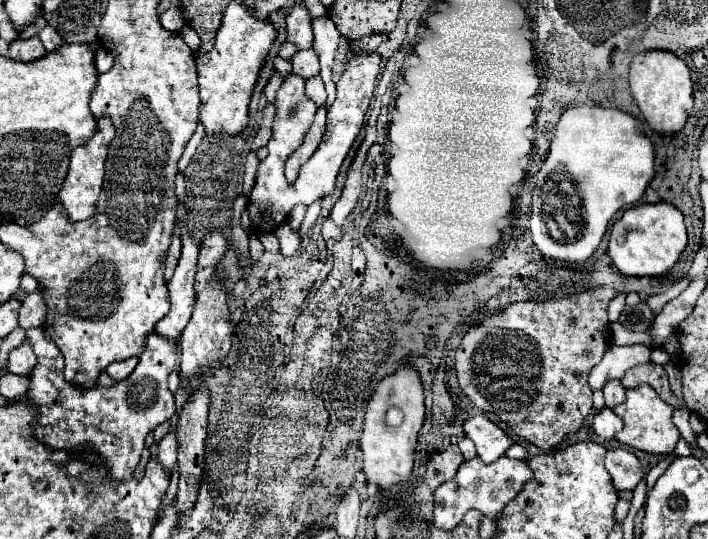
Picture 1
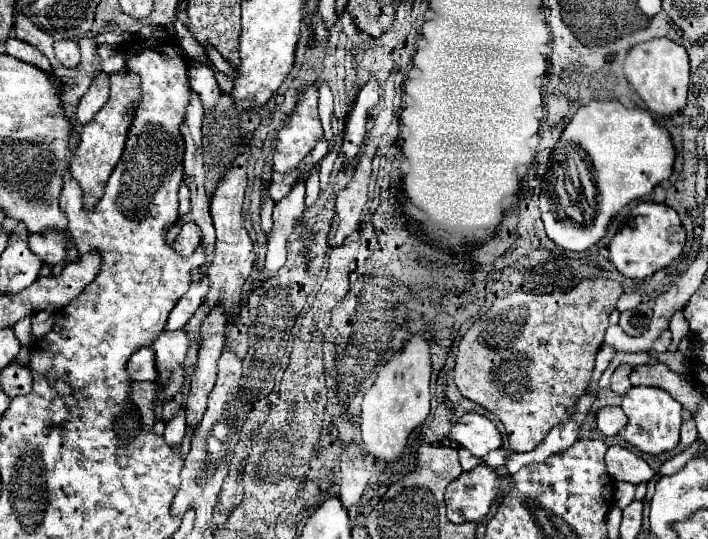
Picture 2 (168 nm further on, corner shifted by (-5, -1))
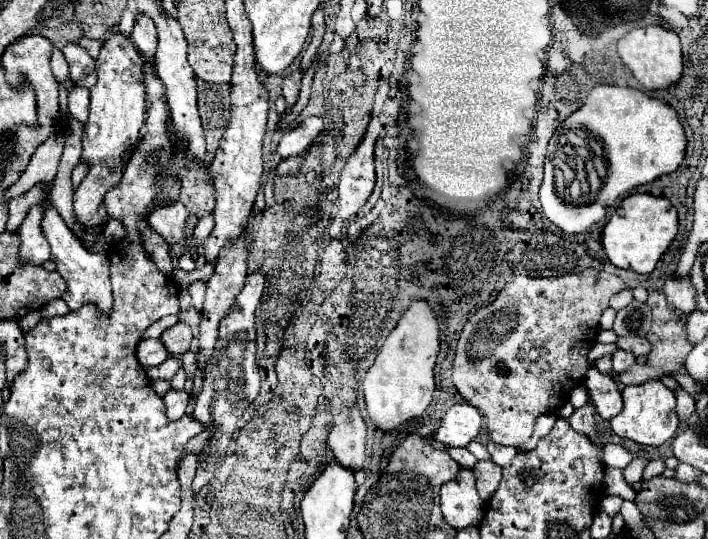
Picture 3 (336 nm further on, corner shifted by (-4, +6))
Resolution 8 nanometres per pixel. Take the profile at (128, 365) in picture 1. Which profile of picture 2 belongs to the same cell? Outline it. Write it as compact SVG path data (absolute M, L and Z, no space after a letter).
M141 348L137 350L131 360L129 360L129 376L133 380L149 380L155 382L157 380L157 368L155 368L155 352L153 348Z

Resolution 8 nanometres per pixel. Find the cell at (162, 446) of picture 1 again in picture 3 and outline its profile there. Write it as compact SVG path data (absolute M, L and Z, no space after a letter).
M170 389L170 391L164 395L164 403L166 403L166 417L172 419L172 421L178 421L178 419L186 413L188 393L186 393L186 391Z

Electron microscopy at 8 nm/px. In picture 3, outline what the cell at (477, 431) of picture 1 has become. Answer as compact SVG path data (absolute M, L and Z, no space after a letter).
M468 403L452 405L442 417L440 429L434 433L448 447L466 447L482 431L482 415Z

